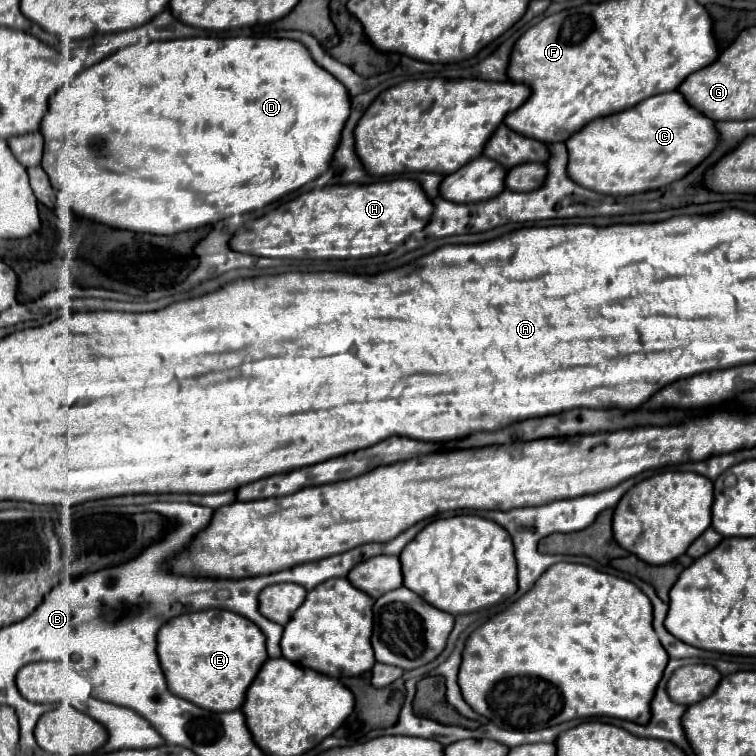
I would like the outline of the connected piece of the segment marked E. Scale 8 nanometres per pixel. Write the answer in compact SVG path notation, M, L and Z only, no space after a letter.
M224 609L170 619L158 631L158 657L172 693L184 695L194 705L216 713L240 709L248 687L268 661L264 633L250 619Z

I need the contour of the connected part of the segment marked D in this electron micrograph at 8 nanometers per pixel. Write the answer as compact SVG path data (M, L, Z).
M187 37L174 41L156 41L148 45L136 43L118 49L100 63L88 67L74 81L66 83L56 95L52 95L48 115L42 119L40 125L40 131L49 143L46 143L48 151L44 153L42 167L50 177L52 187L58 189L56 197L70 199L70 209L78 217L86 217L114 229L128 229L152 235L176 235L204 225L214 225L216 221L228 219L232 215L244 215L262 209L268 203L274 203L310 183L312 179L320 177L332 163L332 155L340 145L340 135L346 125L348 113L348 89L332 73L320 67L300 41L272 37Z

